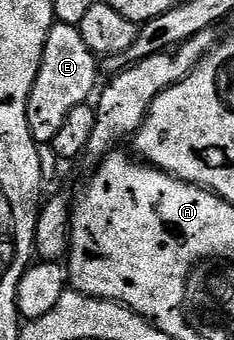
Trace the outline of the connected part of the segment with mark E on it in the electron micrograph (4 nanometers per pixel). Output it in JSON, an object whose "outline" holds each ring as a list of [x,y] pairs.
{"outline":[[[58,22],[52,27],[46,37],[38,75],[28,96],[28,128],[35,142],[49,144],[56,132],[60,132],[68,112],[91,101],[99,85],[98,66],[100,70],[99,59],[88,48],[88,44],[84,44],[84,36],[80,36],[77,26]]]}

